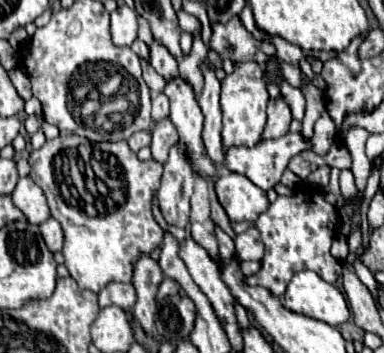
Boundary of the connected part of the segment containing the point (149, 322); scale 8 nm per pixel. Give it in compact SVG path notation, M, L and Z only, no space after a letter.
M140 255L138 261L134 263L134 277L132 277L132 285L136 289L136 305L132 313L140 321L146 333L150 333L154 325L156 291L162 279L164 275L158 261L154 261L150 255Z

